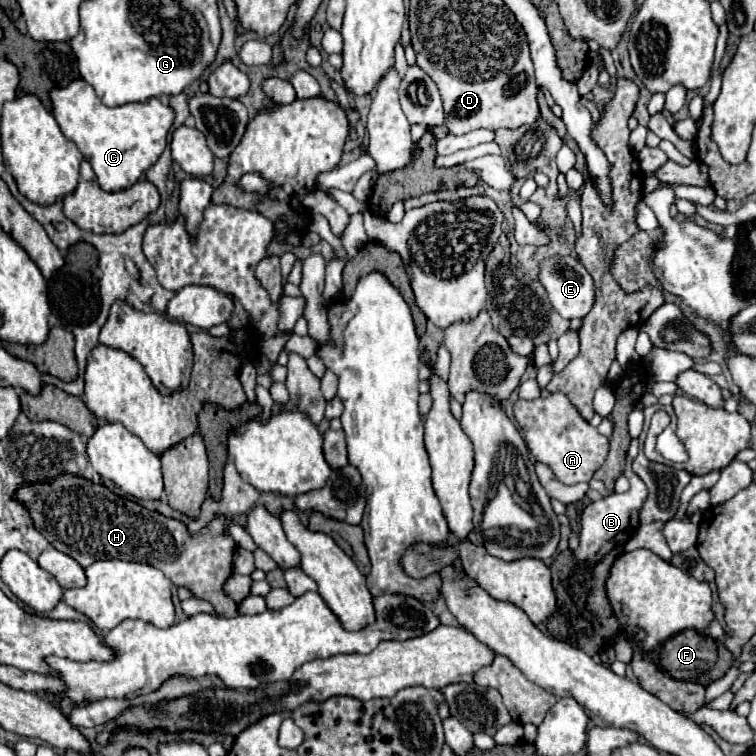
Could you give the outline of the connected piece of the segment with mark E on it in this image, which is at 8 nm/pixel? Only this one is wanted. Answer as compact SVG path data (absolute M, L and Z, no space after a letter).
M554 256L550 260L542 262L542 272L540 272L540 282L544 284L548 298L556 312L560 316L572 320L572 318L584 318L596 300L596 284L590 276L590 272L584 268L584 264L572 256Z

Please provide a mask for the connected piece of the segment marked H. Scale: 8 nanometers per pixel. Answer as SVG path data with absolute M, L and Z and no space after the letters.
M60 474L50 482L22 484L14 492L14 500L26 506L34 528L56 550L72 556L84 568L108 558L144 562L162 570L176 586L188 588L194 598L208 600L216 616L238 616L238 604L224 592L224 584L234 572L236 542L228 534L222 514L216 514L200 532L190 534L184 522L148 510L134 500L124 500L106 486L76 474Z

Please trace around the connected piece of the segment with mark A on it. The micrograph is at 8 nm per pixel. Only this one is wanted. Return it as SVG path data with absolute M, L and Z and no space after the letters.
M548 394L536 400L518 400L514 404L518 428L530 448L530 454L552 468L556 478L564 484L588 482L608 456L608 438L590 426L576 406L564 394Z

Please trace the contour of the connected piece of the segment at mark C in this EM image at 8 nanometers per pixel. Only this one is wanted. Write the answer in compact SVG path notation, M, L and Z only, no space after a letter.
M82 78L72 80L64 88L52 88L50 98L52 114L62 134L78 146L84 158L92 164L98 184L108 192L132 186L138 178L142 178L142 172L148 170L166 148L166 136L172 126L174 112L158 98L110 108L100 102L94 88Z

